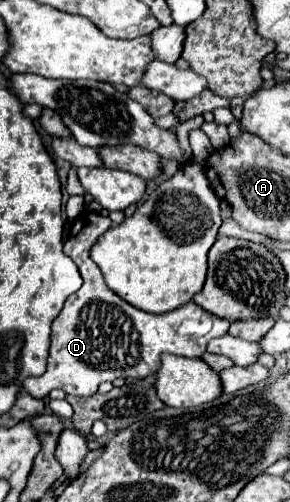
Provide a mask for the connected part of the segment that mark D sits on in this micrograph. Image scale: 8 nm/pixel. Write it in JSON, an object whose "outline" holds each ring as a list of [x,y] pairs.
{"outline":[[[83,210],[69,232],[69,238],[63,246],[63,252],[77,264],[83,286],[65,300],[59,316],[53,322],[51,330],[51,348],[49,348],[49,358],[47,358],[47,370],[41,376],[29,376],[23,380],[23,390],[27,390],[35,398],[45,398],[53,388],[61,388],[67,394],[73,396],[93,396],[97,392],[97,386],[105,380],[113,382],[115,378],[147,378],[149,374],[155,374],[161,368],[161,354],[175,354],[175,356],[185,356],[185,358],[201,358],[207,350],[209,340],[219,338],[221,334],[227,334],[229,322],[223,318],[217,318],[203,308],[199,308],[195,302],[189,302],[173,312],[167,314],[149,314],[143,310],[133,308],[125,300],[121,300],[115,292],[109,290],[105,284],[105,278],[99,270],[99,266],[91,260],[89,252],[97,244],[97,240],[111,228],[111,220],[99,216],[97,212]]]}

